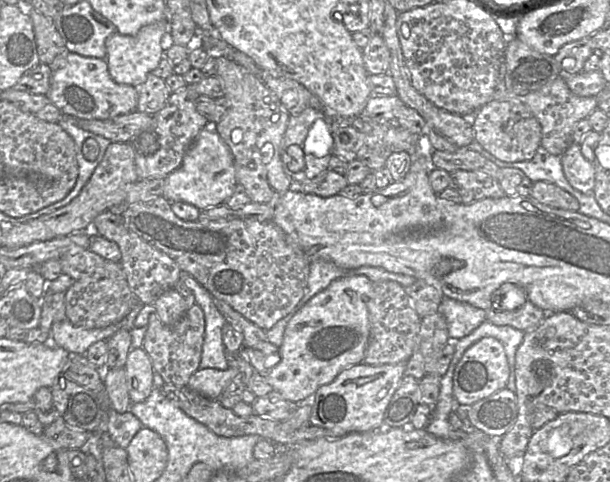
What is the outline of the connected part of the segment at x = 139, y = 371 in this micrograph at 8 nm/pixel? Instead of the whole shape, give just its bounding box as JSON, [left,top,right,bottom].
[124,348,154,402]

